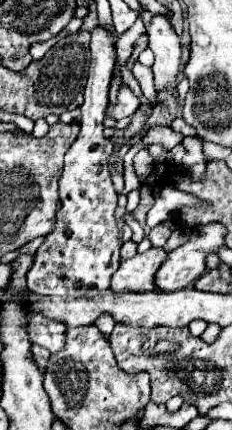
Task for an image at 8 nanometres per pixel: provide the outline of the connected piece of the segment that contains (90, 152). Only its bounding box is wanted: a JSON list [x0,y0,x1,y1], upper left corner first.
[27,26,121,298]

